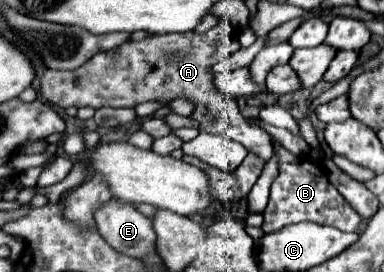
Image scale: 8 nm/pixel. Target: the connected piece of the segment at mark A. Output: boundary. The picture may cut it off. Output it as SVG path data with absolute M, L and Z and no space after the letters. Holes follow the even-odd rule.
M219 18L219 26L211 28L205 34L183 32L183 34L153 34L141 42L125 42L123 46L99 52L89 62L75 70L45 70L41 78L41 96L49 104L57 104L61 108L69 106L91 106L91 108L135 108L141 102L161 100L169 102L177 96L185 96L195 102L195 112L190 116L201 124L203 132L223 134L247 150L255 152L263 160L271 158L273 144L267 132L261 128L249 126L247 118L241 116L233 98L225 98L225 94L213 82L211 66L223 58L223 54L233 54L241 47L238 29L232 28L227 18ZM87 102L133 102L133 104L87 104Z

